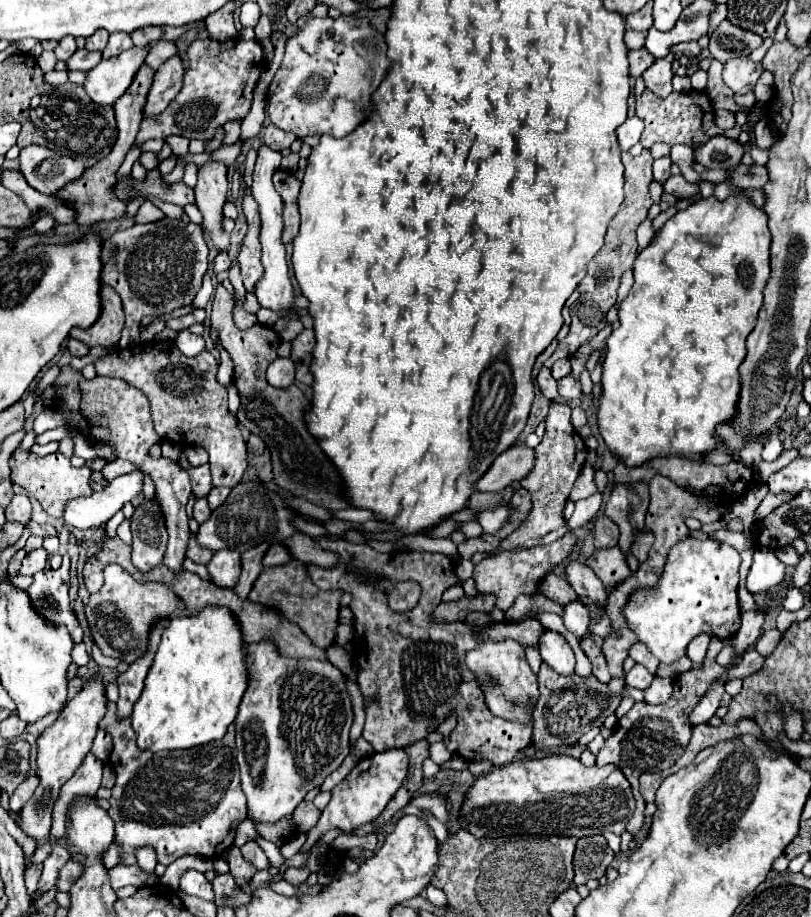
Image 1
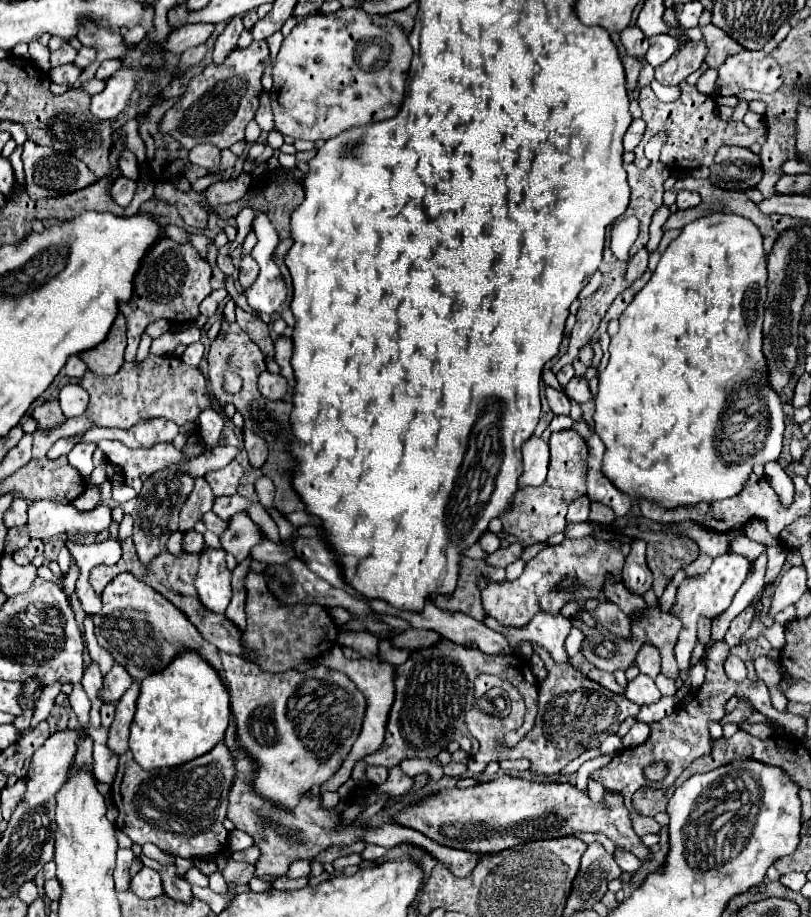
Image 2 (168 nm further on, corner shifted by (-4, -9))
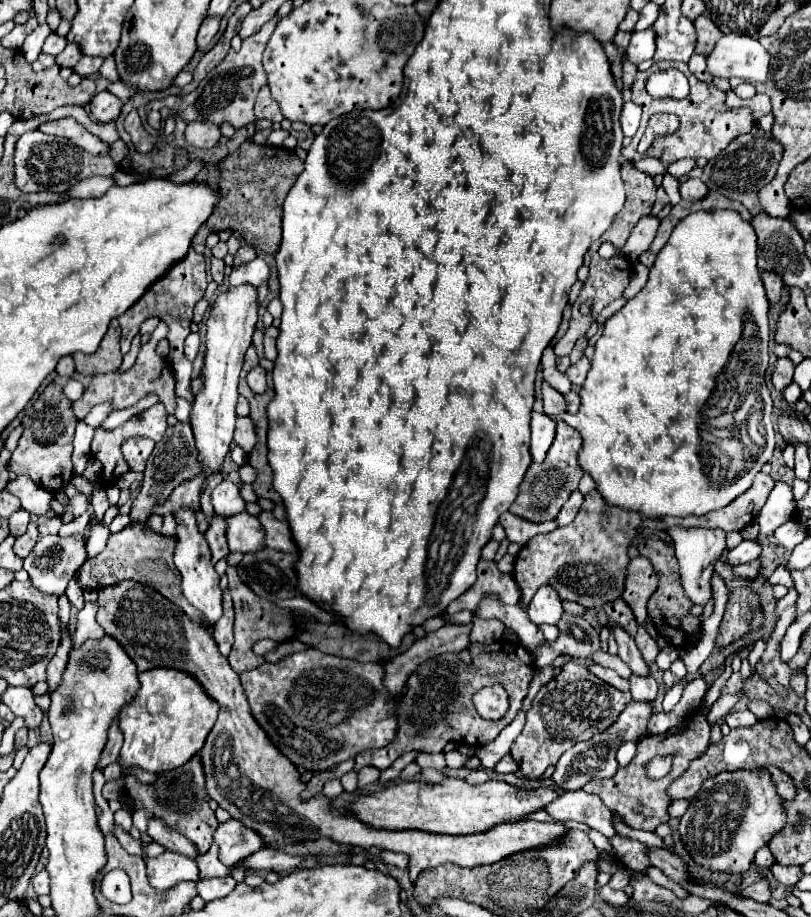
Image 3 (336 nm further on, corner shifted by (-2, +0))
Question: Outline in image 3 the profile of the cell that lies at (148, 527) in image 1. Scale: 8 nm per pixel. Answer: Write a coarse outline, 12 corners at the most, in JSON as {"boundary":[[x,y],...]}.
{"boundary":[[190,424],[168,426],[148,458],[130,518],[148,522],[200,472]]}

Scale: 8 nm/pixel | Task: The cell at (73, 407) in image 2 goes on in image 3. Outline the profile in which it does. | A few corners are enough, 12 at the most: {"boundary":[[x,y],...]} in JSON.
{"boundary":[[70,378],[64,394],[74,402],[84,394],[84,386]]}

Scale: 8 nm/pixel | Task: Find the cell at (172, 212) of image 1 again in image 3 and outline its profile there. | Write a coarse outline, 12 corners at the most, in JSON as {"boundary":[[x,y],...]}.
{"boundary":[[88,178],[68,190],[68,198],[102,196],[112,178]]}

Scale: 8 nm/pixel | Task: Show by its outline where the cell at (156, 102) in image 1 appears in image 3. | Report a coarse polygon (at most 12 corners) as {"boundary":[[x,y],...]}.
{"boundary":[[208,16],[198,32],[198,48],[210,44],[220,28],[220,16]]}

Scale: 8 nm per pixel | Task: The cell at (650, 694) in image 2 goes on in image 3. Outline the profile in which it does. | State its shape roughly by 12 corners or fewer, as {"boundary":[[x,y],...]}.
{"boundary":[[630,676],[632,700],[652,702],[658,684],[652,676]]}

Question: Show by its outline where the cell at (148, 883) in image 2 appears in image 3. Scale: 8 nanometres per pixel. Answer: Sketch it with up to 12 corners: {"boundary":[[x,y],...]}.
{"boundary":[[170,850],[148,858],[148,882],[170,890],[198,881],[196,862]]}

